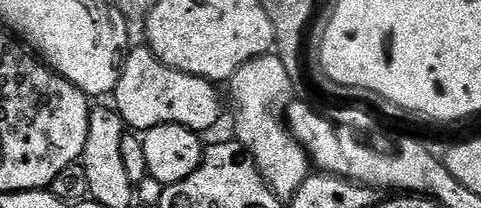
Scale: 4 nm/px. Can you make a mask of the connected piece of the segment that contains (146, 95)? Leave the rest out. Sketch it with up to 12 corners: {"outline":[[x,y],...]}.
{"outline":[[147,47],[120,66],[114,107],[129,130],[215,127],[219,88]]}

